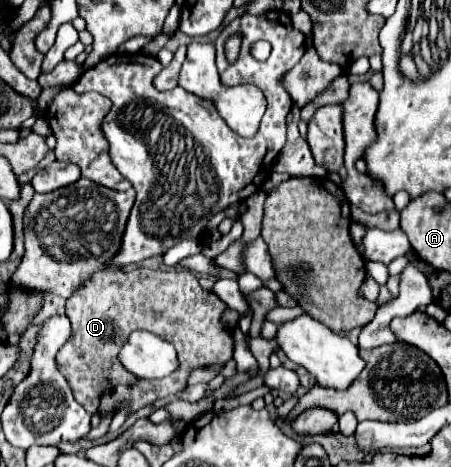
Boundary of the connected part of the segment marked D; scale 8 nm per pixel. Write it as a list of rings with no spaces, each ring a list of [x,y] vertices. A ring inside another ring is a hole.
[[[112,268],[98,270],[66,300],[66,316],[72,324],[72,336],[56,354],[58,370],[68,380],[74,398],[90,414],[116,412],[124,404],[130,404],[132,410],[136,412],[138,408],[148,406],[160,398],[172,398],[178,392],[182,392],[186,388],[190,370],[198,366],[224,366],[232,358],[234,332],[226,322],[222,322],[222,314],[226,312],[226,308],[228,306],[216,294],[200,288],[196,276],[190,270],[172,270],[172,272],[160,272],[160,270],[148,270],[148,268],[136,268],[134,272],[112,270]],[[134,330],[148,330],[172,342],[180,358],[180,370],[176,370],[174,374],[158,382],[130,378],[130,374],[126,374],[126,370],[118,366],[118,350],[122,342],[126,342],[128,334]]]

